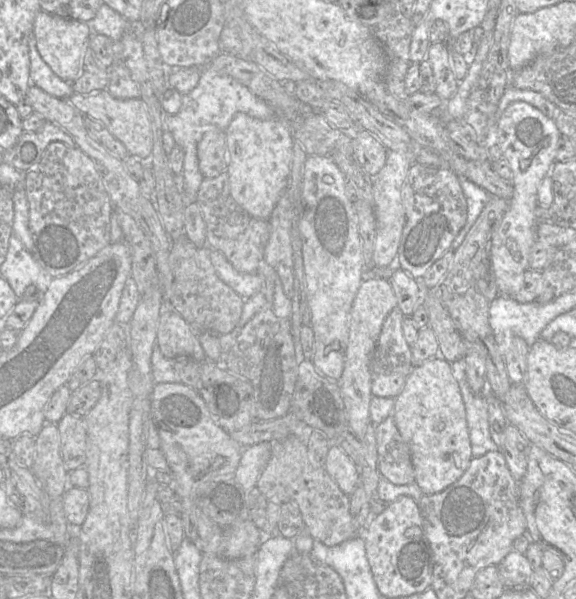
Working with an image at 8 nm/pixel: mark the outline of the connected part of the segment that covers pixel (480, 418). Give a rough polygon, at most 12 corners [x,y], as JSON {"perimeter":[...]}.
{"perimeter":[[451,363],[466,411],[473,457],[499,450],[487,397],[475,394],[466,363]]}

